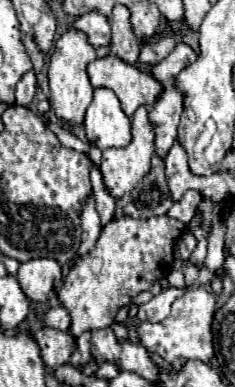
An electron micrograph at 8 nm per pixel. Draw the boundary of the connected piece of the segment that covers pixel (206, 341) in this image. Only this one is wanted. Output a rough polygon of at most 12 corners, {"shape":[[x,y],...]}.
{"shape":[[194,287],[140,343],[176,371],[210,363],[216,295]]}

